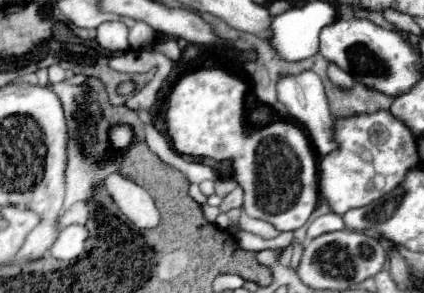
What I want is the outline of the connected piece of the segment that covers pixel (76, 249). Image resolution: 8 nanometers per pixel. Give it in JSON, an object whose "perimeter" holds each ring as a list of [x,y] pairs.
{"perimeter":[[[69,225],[59,231],[59,237],[51,247],[51,255],[55,259],[75,259],[83,253],[85,239],[87,239],[87,229],[83,225]]]}

